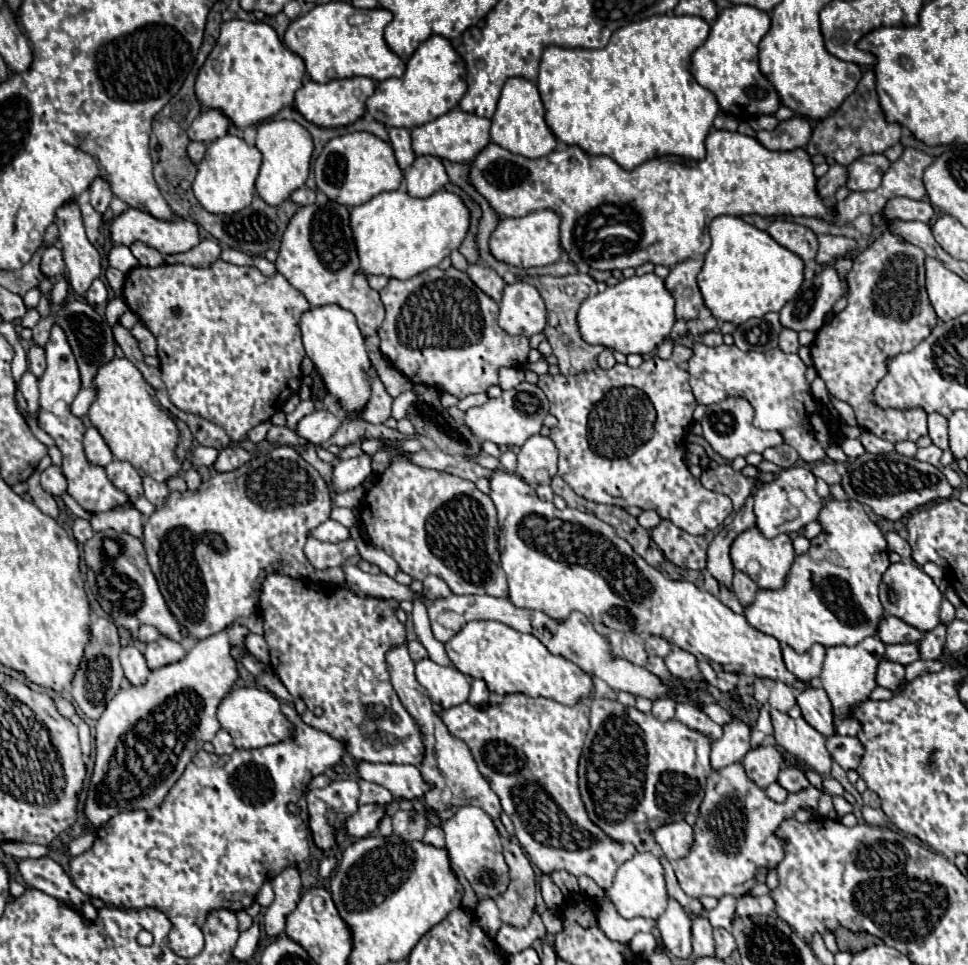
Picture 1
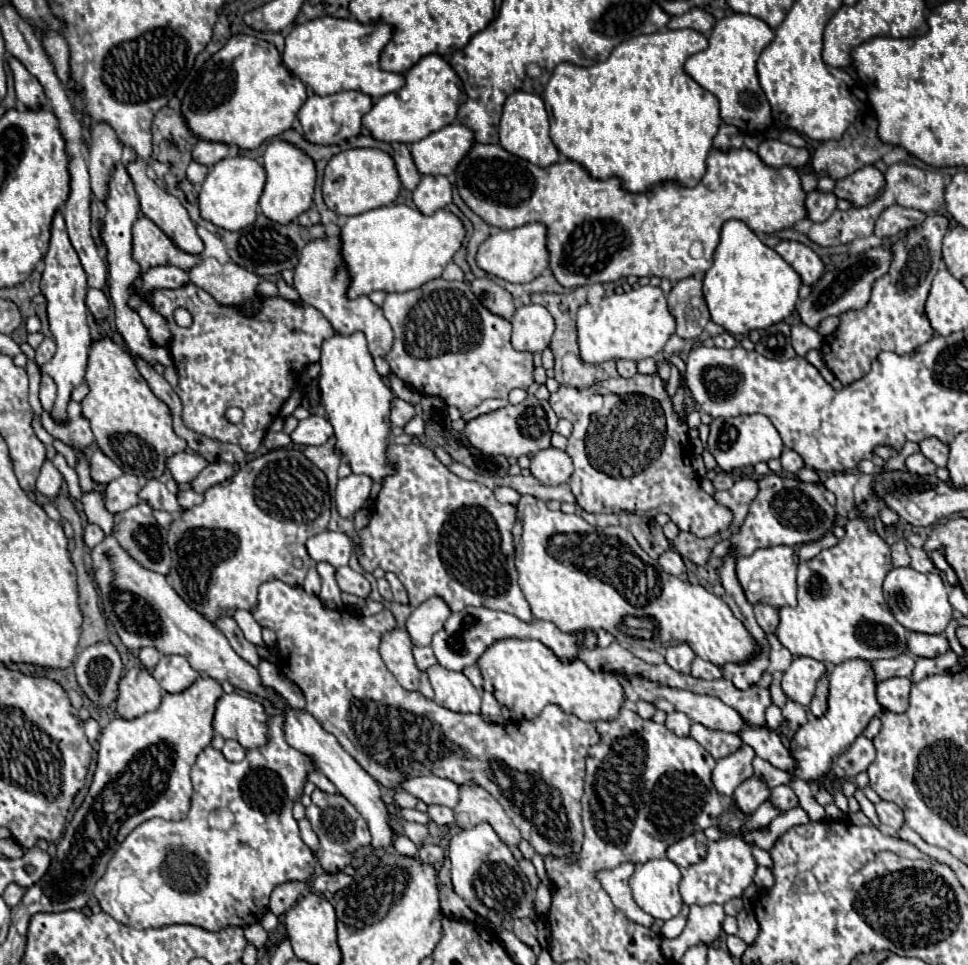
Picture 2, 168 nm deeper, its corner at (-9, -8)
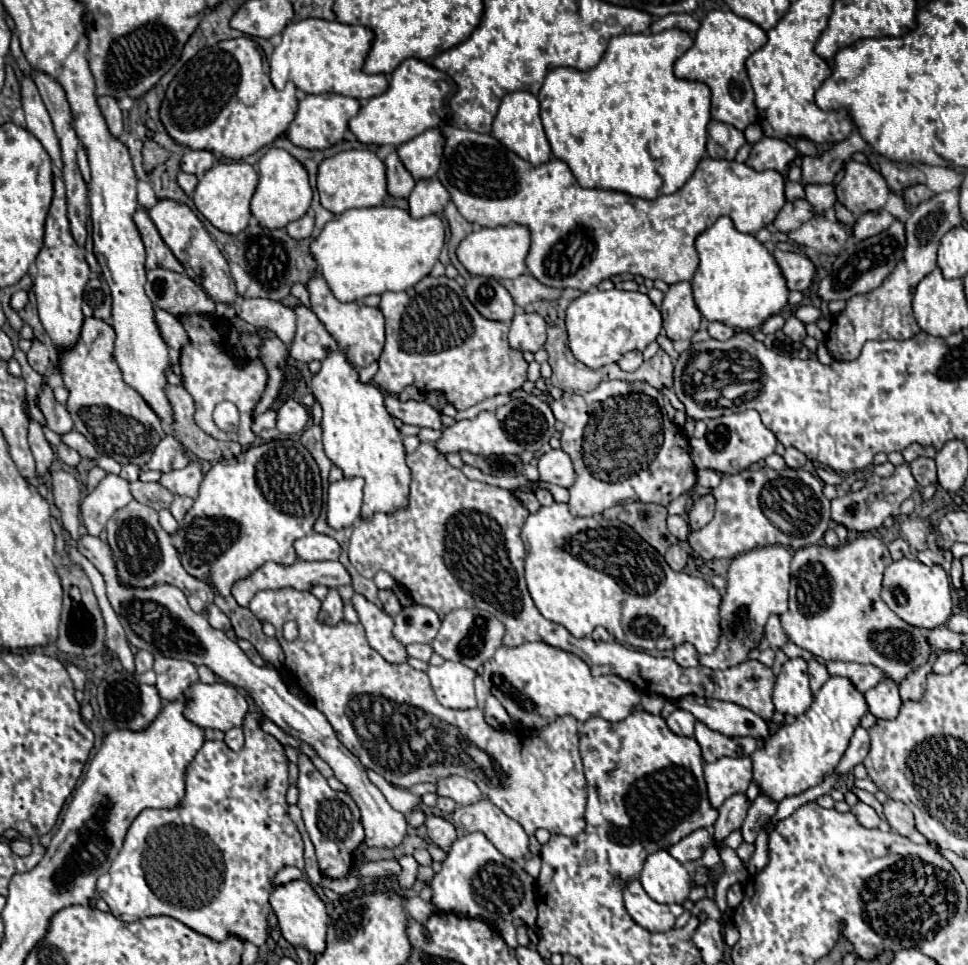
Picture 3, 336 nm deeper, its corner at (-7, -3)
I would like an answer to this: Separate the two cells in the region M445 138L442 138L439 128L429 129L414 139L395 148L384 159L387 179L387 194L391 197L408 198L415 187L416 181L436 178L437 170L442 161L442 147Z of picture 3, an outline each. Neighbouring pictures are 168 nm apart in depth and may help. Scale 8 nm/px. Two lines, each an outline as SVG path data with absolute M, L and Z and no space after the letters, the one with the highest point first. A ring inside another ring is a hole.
M439 128L429 129L395 148L401 163L416 181L436 178L442 161L442 138Z
M396 151L389 153L384 159L387 179L387 194L391 197L408 198L415 187L415 179L405 169Z

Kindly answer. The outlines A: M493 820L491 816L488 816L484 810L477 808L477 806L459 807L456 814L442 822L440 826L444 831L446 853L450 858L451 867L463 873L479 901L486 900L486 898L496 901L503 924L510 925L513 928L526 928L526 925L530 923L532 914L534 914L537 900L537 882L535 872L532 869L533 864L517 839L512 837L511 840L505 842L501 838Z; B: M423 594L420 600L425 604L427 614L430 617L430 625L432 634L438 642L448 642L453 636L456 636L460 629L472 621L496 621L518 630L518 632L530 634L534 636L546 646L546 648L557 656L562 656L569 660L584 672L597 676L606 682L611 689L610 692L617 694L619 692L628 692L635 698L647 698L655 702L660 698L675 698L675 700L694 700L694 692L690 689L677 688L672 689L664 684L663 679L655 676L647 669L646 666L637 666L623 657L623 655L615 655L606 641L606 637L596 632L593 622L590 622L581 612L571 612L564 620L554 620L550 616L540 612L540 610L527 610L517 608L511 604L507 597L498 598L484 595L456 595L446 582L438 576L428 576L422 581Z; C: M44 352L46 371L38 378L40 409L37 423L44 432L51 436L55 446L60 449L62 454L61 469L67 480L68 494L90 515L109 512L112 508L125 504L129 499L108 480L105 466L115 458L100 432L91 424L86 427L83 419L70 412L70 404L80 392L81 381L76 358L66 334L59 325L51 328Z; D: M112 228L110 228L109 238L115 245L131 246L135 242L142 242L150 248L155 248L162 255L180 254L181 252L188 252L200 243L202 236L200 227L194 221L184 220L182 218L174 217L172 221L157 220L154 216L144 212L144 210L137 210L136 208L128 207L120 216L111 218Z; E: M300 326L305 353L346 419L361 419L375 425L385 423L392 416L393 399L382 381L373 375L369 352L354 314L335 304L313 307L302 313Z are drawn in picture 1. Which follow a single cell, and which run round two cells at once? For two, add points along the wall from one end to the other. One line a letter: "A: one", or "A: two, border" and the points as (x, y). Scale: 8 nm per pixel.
A: two, border (504, 841), (502, 855), (508, 869), (509, 884), (505, 891), (494, 899)
B: two, border (452, 593), (437, 599), (427, 599), (421, 596)
C: two, border (87, 427), (82, 438), (84, 455), (92, 464), (104, 467)
D: one
E: two, border (372, 374), (370, 377), (370, 394), (365, 406), (359, 413), (359, 418)

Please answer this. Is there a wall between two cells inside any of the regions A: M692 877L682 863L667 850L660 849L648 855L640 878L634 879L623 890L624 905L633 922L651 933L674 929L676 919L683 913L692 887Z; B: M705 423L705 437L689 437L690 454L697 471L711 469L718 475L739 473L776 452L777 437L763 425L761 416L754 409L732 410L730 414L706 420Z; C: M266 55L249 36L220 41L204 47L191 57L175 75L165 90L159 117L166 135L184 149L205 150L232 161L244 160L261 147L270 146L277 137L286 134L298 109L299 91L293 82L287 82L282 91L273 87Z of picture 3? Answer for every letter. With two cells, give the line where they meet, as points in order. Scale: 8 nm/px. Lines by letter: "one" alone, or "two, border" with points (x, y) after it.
A: two, border (638, 879), (643, 890), (658, 902), (681, 903), (684, 905)
B: one
C: one

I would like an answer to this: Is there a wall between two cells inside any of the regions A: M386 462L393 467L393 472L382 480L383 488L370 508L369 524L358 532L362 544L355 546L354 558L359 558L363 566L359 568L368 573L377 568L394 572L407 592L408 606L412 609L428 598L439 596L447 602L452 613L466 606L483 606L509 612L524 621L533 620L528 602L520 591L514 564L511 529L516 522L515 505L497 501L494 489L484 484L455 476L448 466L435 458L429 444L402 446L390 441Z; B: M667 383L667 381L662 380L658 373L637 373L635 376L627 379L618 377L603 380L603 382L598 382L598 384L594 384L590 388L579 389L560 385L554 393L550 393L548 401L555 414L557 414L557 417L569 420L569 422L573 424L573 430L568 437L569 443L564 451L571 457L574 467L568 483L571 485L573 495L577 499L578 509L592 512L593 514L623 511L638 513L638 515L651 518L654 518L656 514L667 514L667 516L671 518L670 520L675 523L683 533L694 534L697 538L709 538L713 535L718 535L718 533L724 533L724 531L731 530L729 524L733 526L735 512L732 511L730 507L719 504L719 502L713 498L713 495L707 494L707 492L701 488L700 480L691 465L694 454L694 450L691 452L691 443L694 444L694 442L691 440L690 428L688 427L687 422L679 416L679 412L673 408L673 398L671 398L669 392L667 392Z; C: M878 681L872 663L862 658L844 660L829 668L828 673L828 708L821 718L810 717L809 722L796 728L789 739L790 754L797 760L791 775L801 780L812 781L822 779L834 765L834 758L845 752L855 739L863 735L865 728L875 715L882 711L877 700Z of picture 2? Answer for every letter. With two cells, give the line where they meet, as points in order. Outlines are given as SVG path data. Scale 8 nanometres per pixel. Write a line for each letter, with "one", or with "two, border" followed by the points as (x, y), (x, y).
A: one
B: one
C: one

